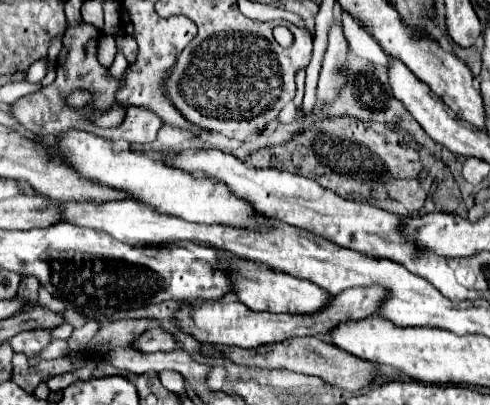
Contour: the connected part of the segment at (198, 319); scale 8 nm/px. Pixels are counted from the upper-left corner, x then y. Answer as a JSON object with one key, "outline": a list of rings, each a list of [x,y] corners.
{"outline":[[[354,287],[346,289],[336,297],[330,297],[324,309],[312,315],[290,315],[290,313],[254,313],[240,301],[224,303],[224,301],[204,301],[192,303],[178,311],[180,329],[194,335],[204,343],[226,345],[226,347],[258,347],[262,343],[284,341],[288,337],[302,337],[302,335],[324,335],[330,333],[334,327],[346,321],[366,319],[378,313],[378,305],[384,299],[382,287]]]}

